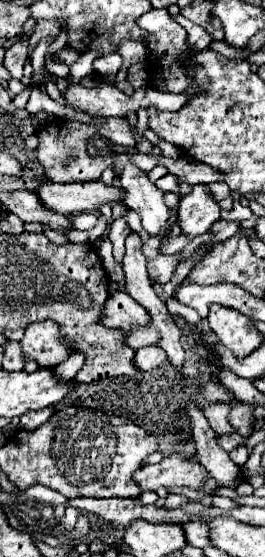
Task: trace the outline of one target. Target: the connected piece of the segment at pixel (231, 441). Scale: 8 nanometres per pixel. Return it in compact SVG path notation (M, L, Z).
M237 433L224 434L218 437L219 445L228 453L239 445L244 445L248 441L249 437L245 438Z

